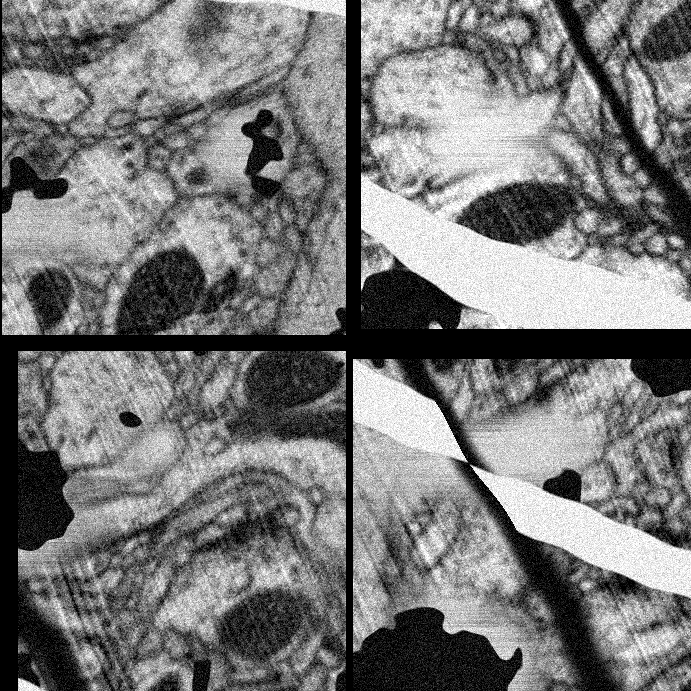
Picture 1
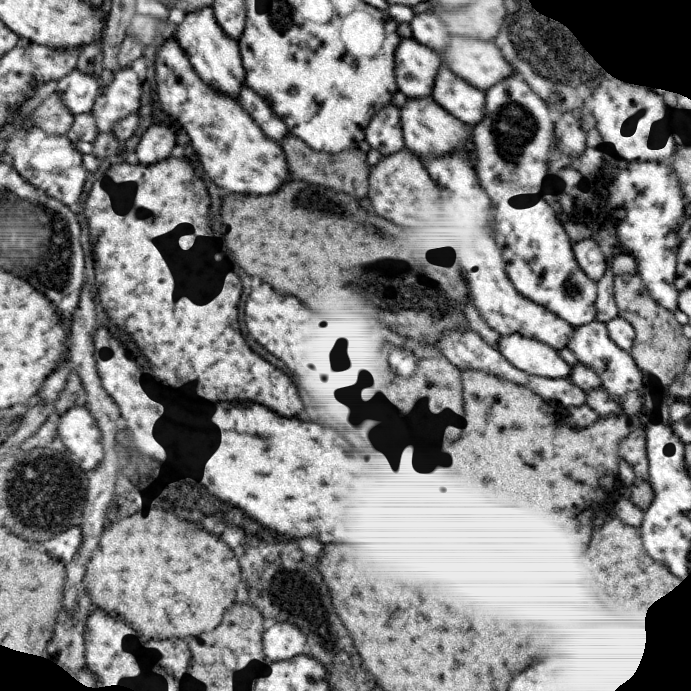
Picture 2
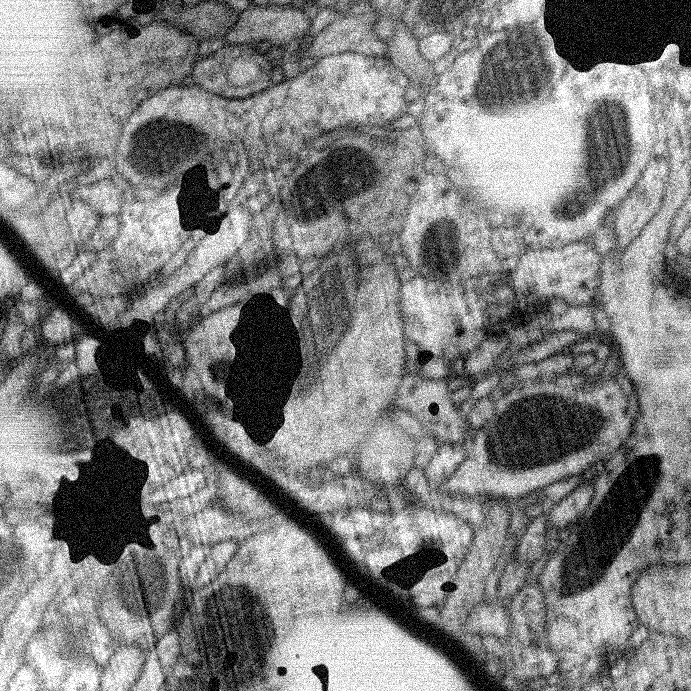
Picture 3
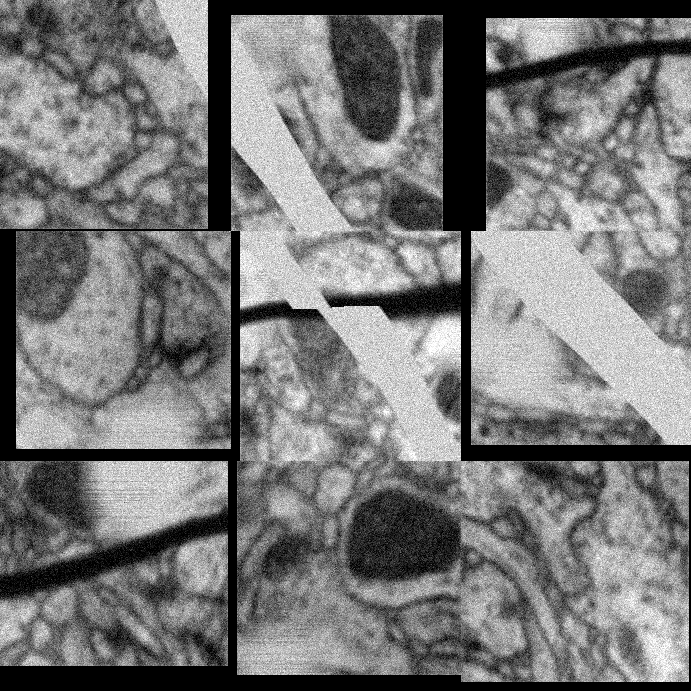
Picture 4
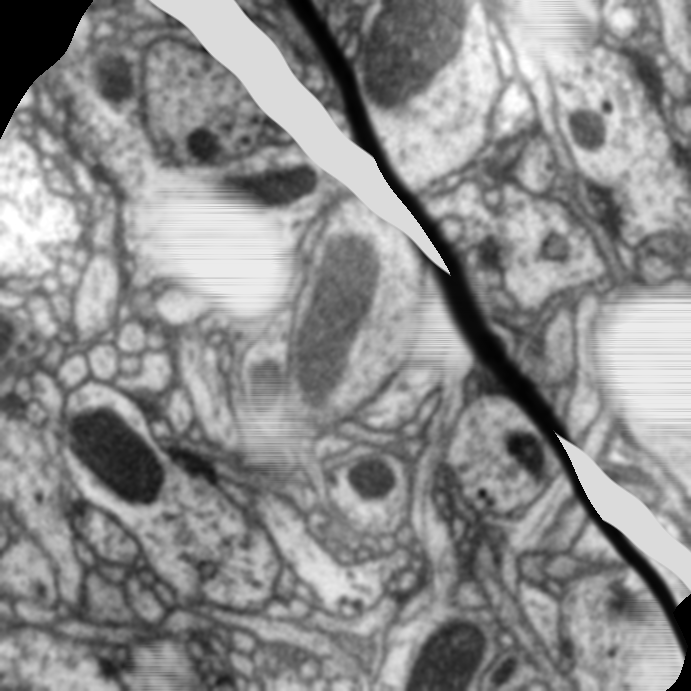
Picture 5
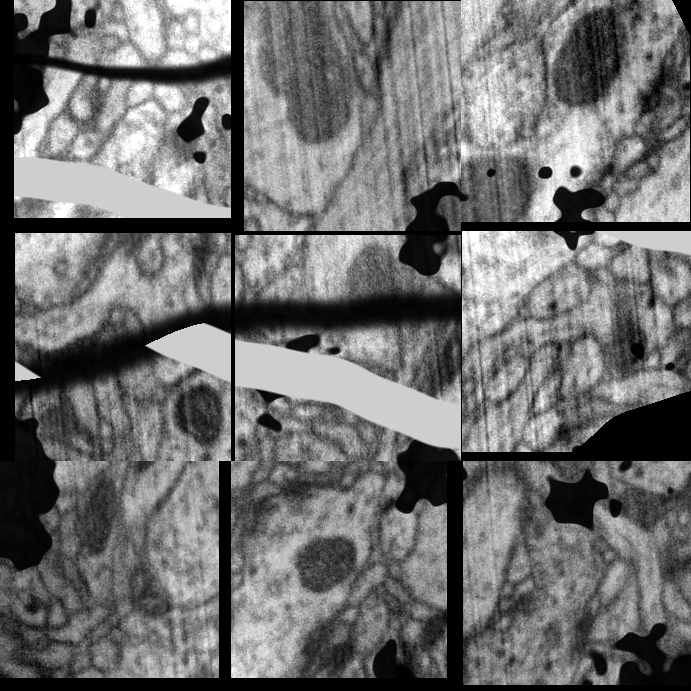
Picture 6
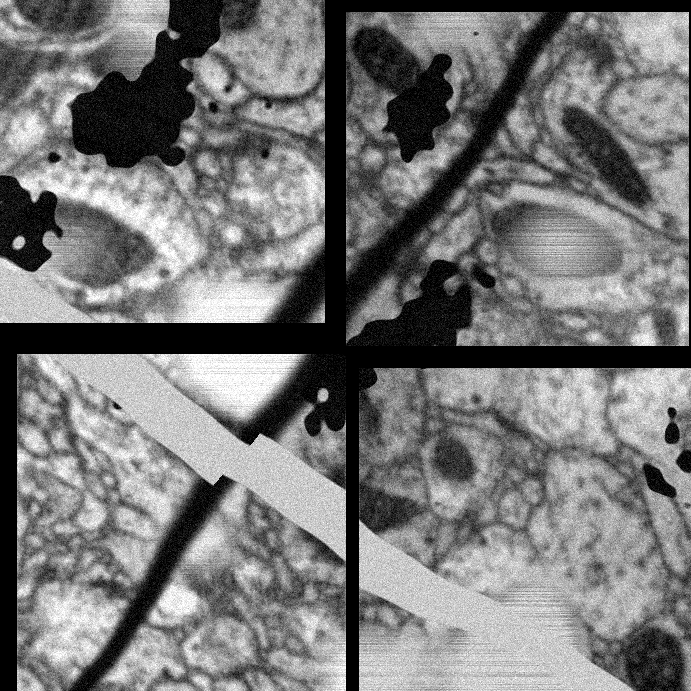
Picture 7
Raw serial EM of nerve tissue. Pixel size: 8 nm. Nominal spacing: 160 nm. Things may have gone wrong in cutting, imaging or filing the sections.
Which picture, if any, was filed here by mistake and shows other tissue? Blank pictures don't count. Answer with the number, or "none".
2

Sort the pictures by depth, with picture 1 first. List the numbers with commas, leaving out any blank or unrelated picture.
1, 7, 3, 4, 5, 6

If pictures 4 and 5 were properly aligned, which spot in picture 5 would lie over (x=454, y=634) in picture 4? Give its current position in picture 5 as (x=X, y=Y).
(x=106, y=555)

